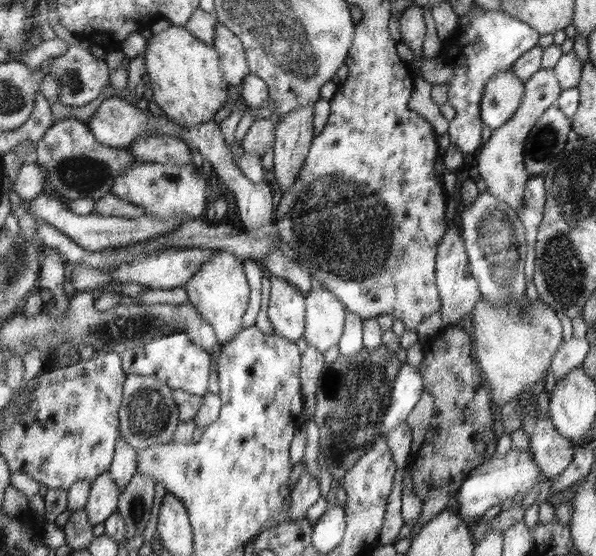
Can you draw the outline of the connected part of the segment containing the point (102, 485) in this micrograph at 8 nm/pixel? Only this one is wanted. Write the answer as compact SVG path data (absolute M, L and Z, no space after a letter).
M104 473L91 482L88 503L84 507L89 523L93 526L103 524L118 511L119 497L122 493L110 473Z

